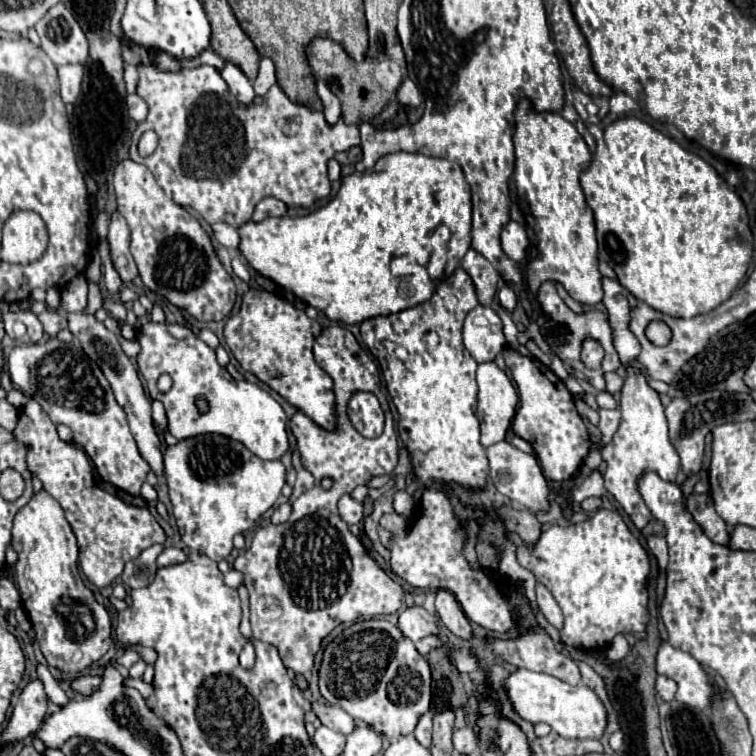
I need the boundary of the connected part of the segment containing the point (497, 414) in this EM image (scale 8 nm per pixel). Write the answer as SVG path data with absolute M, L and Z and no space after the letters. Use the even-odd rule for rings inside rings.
M495 362L479 364L477 368L479 384L479 406L477 416L481 422L481 446L489 448L505 438L511 420L517 410L519 396L507 378L507 374L497 368Z

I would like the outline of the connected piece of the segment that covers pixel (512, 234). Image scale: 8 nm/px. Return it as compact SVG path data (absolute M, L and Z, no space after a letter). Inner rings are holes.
M509 222L509 224L503 228L501 244L503 244L505 254L507 254L511 260L521 262L521 260L525 258L525 254L527 254L527 246L529 246L529 238L527 238L525 228L523 228L519 222Z

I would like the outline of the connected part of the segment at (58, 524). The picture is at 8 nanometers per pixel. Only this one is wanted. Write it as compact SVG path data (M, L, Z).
M49 492L33 494L15 514L11 546L19 556L15 564L17 588L43 656L49 666L73 676L79 674L111 648L111 620L107 610L93 598L93 592L83 586L77 570L79 548L75 534L65 520L63 508Z

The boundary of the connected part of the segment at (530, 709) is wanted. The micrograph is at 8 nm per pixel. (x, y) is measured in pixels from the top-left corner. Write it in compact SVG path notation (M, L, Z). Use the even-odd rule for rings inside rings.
M515 670L507 678L509 698L513 708L529 722L545 722L563 738L601 738L607 728L607 710L593 688L589 686L571 686L555 676L531 672L531 670Z

